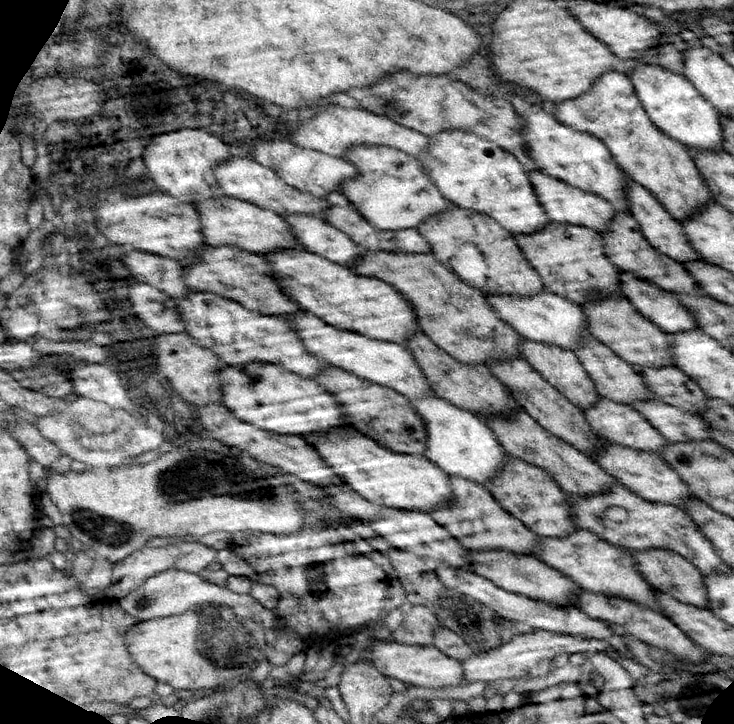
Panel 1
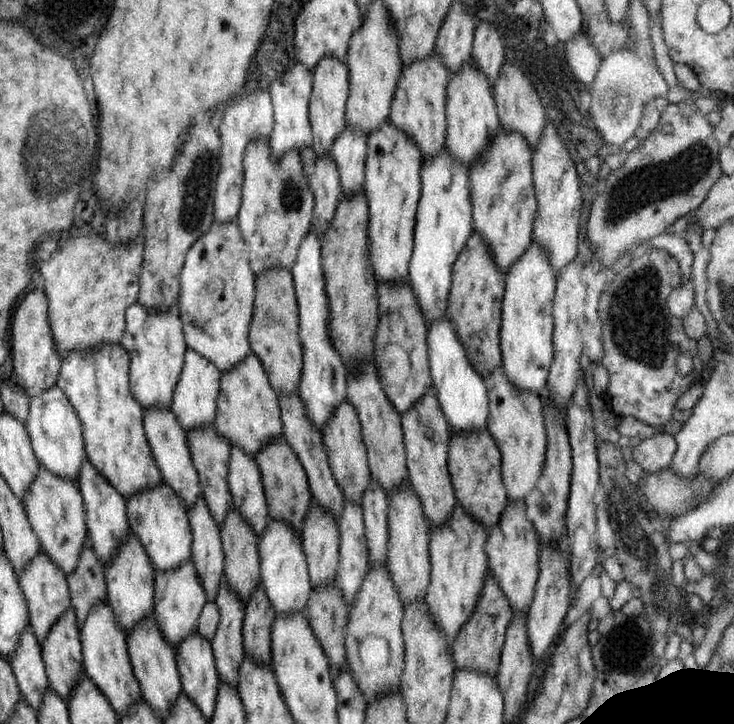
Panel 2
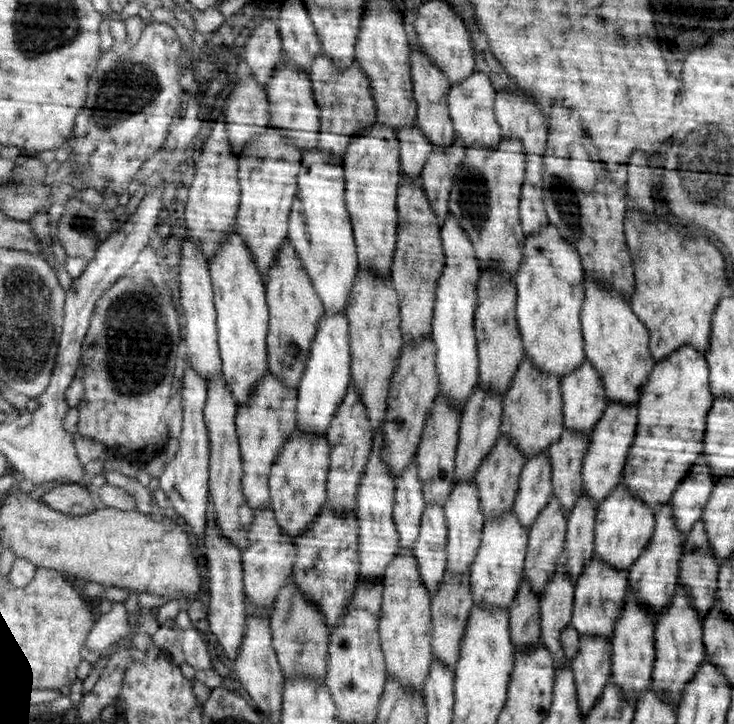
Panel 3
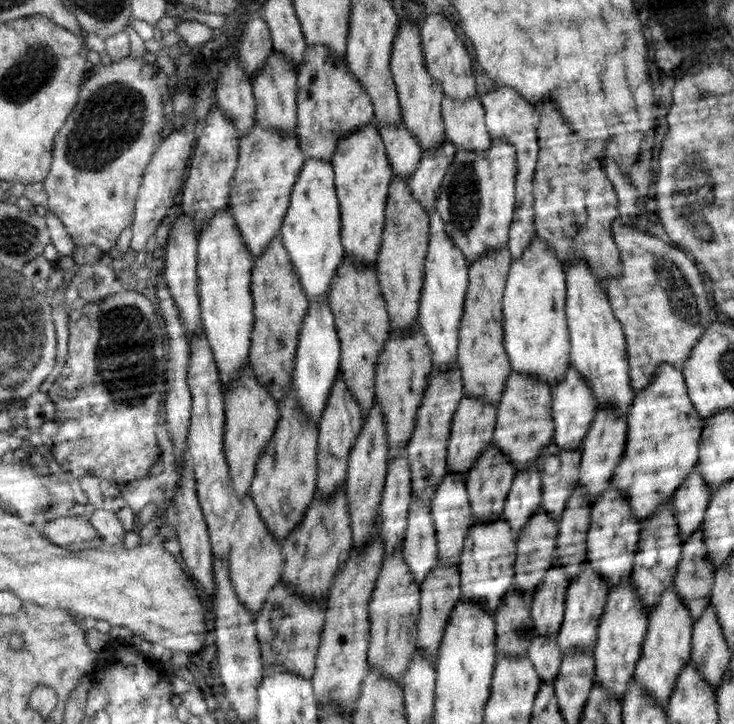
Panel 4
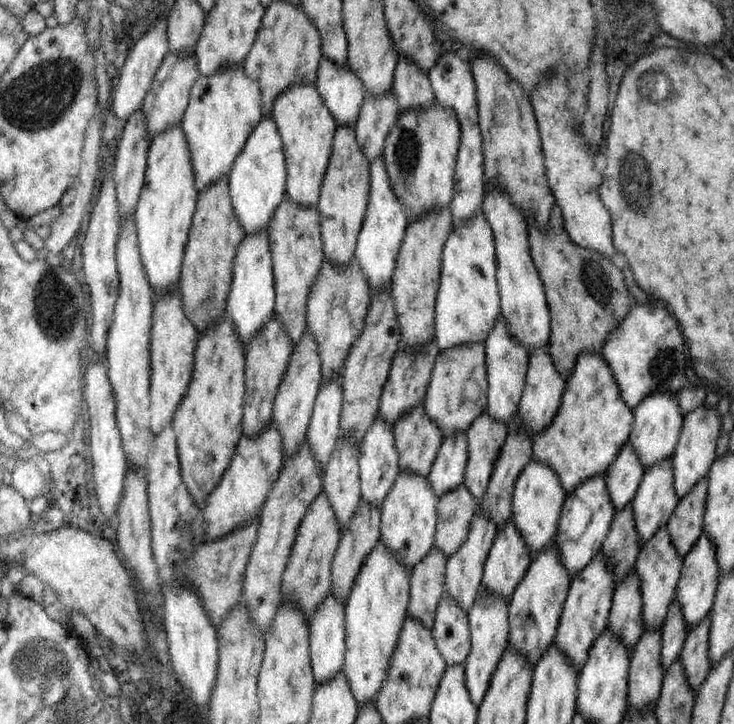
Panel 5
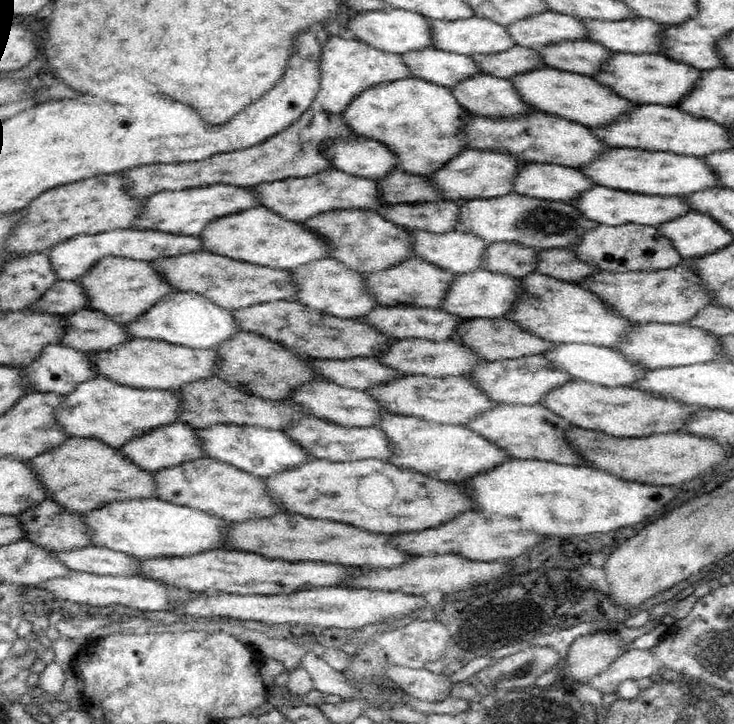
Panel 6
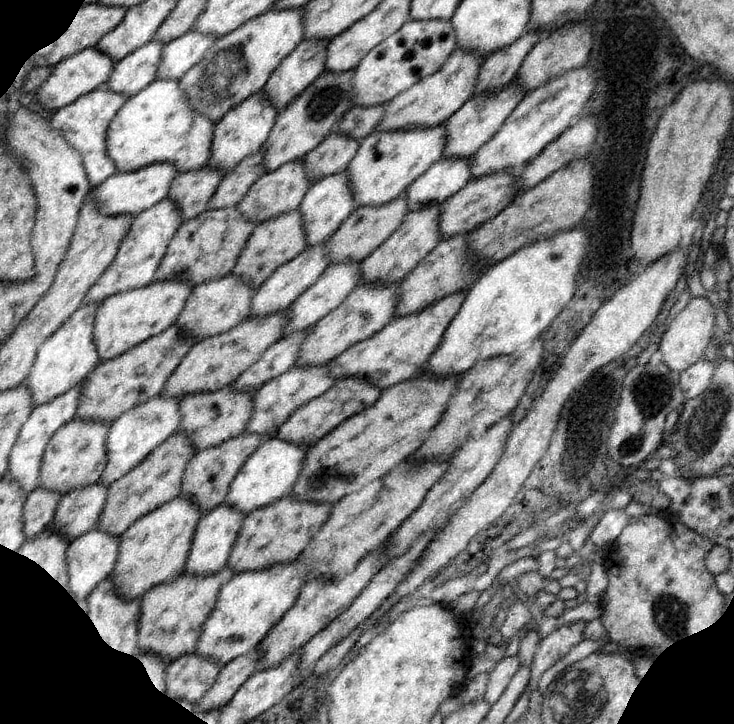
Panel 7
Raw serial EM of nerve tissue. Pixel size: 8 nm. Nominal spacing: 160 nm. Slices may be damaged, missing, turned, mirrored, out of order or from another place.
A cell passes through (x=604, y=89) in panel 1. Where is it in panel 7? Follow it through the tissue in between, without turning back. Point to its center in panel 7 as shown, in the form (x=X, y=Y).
(x=155, y=123)

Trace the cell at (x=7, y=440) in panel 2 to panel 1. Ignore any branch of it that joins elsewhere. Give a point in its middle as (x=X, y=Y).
(x=722, y=85)

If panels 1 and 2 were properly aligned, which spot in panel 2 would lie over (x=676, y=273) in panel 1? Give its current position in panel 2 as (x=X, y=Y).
(x=215, y=538)

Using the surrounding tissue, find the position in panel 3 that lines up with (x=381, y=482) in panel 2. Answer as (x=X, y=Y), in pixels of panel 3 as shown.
(x=396, y=521)

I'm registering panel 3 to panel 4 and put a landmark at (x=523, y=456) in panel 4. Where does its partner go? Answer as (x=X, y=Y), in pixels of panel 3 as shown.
(x=537, y=415)

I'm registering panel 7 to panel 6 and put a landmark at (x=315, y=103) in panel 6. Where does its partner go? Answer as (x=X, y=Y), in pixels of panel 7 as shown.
(x=96, y=171)

